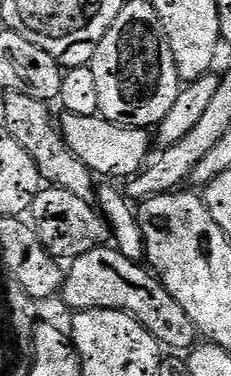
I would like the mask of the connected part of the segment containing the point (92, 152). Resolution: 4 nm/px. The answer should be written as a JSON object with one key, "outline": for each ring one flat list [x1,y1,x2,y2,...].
{"outline":[[64,111,61,116,58,117,57,127,68,149,96,177,112,176,115,180,126,181,138,176,148,163,147,155,151,152,151,144,153,148,153,136,148,129,114,124,102,114,86,117]]}

